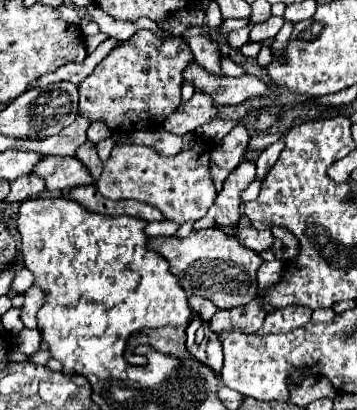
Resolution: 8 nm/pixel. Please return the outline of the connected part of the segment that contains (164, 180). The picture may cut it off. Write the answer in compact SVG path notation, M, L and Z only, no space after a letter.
M200 137L190 149L182 149L172 157L160 155L146 145L114 145L110 159L96 183L98 191L108 199L136 199L158 207L166 219L176 223L198 221L206 215L216 199L216 189L210 179L210 151L212 145Z

